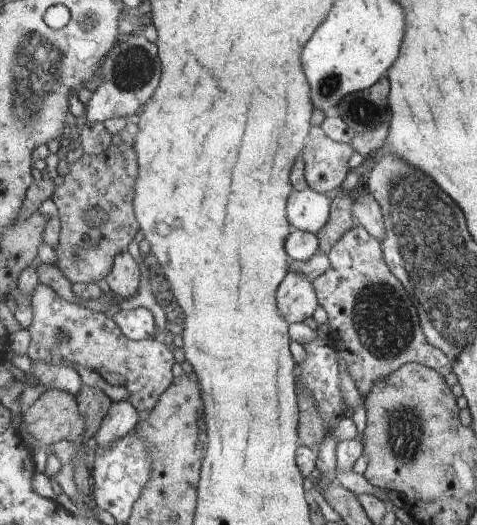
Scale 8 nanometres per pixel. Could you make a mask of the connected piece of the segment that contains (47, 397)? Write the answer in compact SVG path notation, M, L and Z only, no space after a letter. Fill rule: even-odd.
M56 388L47 389L42 393L34 404L22 412L21 419L25 422L26 431L36 439L35 445L45 447L62 439L78 443L87 431L87 421L79 410L77 396Z

